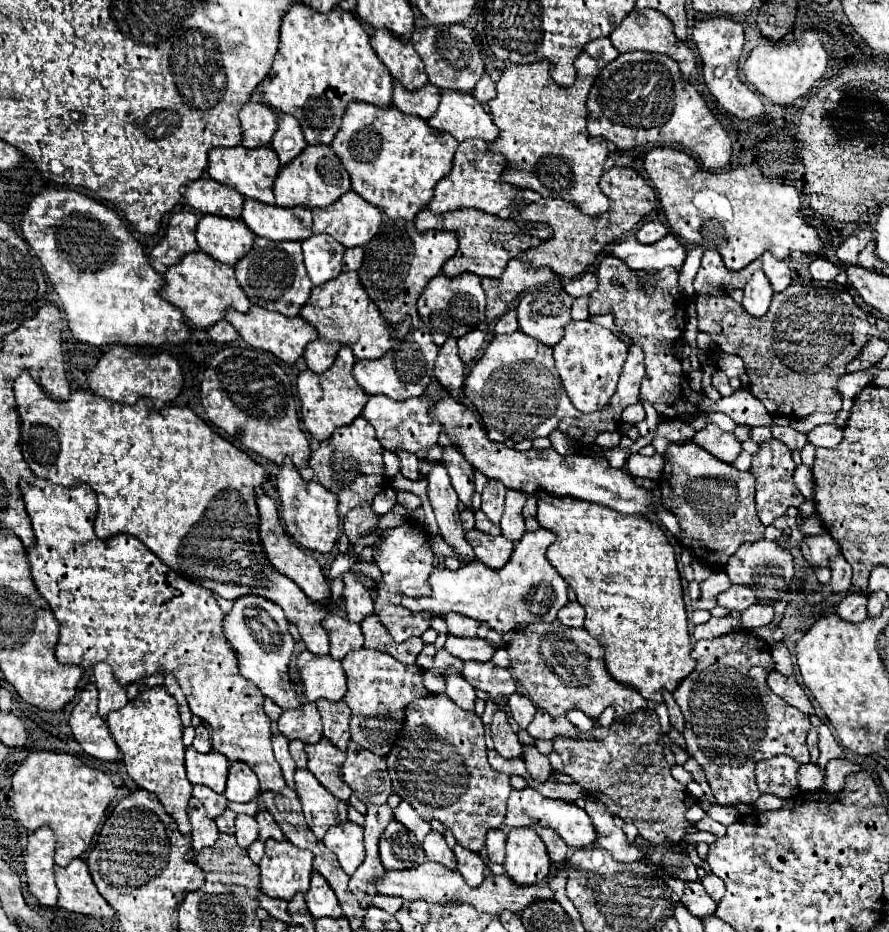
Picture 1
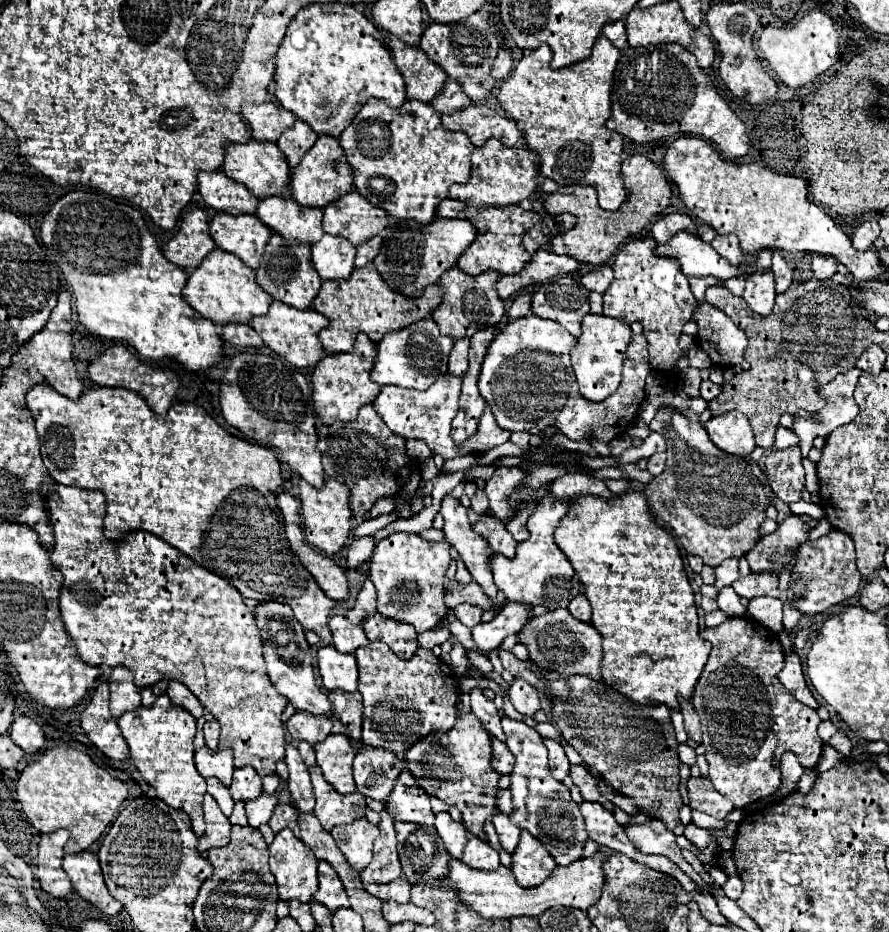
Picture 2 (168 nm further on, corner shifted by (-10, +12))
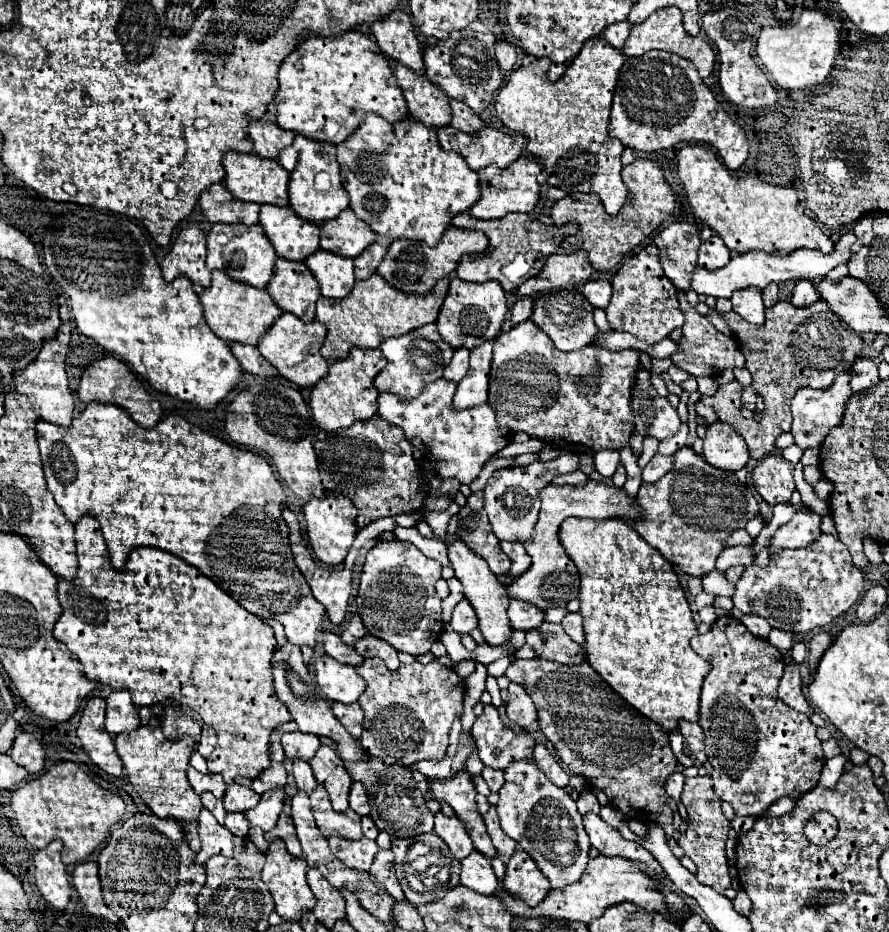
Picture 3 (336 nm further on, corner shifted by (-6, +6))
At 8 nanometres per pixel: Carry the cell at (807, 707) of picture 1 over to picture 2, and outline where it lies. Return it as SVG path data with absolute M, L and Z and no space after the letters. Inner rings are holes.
M789 651L785 655L785 667L779 673L779 681L785 685L785 689L789 693L795 695L795 699L799 699L803 705L809 705L811 709L817 709L819 703L815 701L813 693L809 691L805 679L803 679L803 669L801 669L801 659L795 651Z

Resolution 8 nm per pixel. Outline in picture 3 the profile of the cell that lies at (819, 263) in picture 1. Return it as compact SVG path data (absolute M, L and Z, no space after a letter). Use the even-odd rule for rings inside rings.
M799 279L797 285L795 285L791 303L797 305L797 307L803 307L803 305L811 305L817 299L819 299L819 291L815 291L815 281Z

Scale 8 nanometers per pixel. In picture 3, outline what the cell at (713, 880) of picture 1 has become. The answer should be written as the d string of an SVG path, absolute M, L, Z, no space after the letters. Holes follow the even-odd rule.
M743 889L737 891L737 897L733 899L733 907L735 907L735 911L739 911L743 915L749 915L749 911L751 911L751 899L747 897L747 893Z

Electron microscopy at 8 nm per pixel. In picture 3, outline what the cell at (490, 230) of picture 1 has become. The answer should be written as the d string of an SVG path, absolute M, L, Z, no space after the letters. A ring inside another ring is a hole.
M459 213L459 215L455 215L451 219L451 225L465 227L465 229L479 229L479 231L483 231L489 237L489 249L481 257L479 255L477 257L463 257L459 261L457 277L463 279L463 281L473 281L473 283L485 283L489 279L497 279L505 291L513 291L515 289L515 283L511 283L501 273L501 267L505 263L509 263L517 253L523 253L523 255L529 253L529 265L531 265L529 275L537 275L541 271L547 255L551 255L561 245L561 241L567 235L575 235L577 229L579 229L575 223L563 225L563 227L543 225L539 219L531 219L527 213L509 213L503 219L489 219L489 221L479 221L479 219L471 217L469 213Z

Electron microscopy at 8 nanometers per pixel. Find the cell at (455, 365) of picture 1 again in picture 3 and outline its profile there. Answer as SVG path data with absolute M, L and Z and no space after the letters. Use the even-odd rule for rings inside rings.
M461 347L455 351L451 363L445 367L445 379L459 383L465 377L467 369L469 369L469 351L465 347Z

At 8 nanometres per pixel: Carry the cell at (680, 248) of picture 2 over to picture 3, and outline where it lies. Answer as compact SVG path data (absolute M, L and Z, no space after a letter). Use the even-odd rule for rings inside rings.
M845 233L839 243L835 245L835 251L825 255L821 251L813 251L813 249L797 249L791 255L771 255L765 251L749 251L743 255L735 255L729 265L721 267L719 271L707 271L707 267L695 267L695 271L691 273L691 289L695 289L697 293L705 293L705 295L715 295L715 297L731 297L735 291L743 289L743 287L757 287L757 289L765 289L771 281L775 283L783 283L787 279L815 279L815 277L825 277L833 267L847 263L851 259L851 245L855 243L855 235L853 233Z

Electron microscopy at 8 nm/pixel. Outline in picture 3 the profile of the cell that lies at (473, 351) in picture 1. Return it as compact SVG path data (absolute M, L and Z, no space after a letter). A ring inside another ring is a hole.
M491 341L481 343L475 351L471 351L471 365L467 375L459 381L455 393L455 409L477 407L479 403L487 401L487 383L489 383L489 367L491 367Z

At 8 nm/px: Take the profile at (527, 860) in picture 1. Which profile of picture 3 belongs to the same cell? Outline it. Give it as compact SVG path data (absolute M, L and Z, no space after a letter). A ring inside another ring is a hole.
M515 847L515 853L511 855L507 863L507 873L503 877L503 889L523 899L527 905L535 907L545 899L551 885L547 883L539 867L531 863L531 857L523 849Z

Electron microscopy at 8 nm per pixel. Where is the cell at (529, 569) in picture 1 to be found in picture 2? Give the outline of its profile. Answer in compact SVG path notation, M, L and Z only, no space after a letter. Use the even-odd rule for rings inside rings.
M545 495L535 511L531 513L527 527L531 537L517 545L515 559L507 559L503 555L491 556L491 569L495 577L495 585L505 593L507 601L519 601L527 605L545 605L547 609L567 607L573 597L579 595L579 577L571 567L565 553L553 543L553 531L559 525L559 519L569 511L571 499L569 497L553 497Z

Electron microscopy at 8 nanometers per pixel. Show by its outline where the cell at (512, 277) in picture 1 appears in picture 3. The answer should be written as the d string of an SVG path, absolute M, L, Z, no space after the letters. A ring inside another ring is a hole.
M561 247L547 257L547 263L539 275L521 283L513 293L517 297L527 297L547 289L563 289L573 283L589 281L593 275L593 267L583 251L579 253L565 253Z

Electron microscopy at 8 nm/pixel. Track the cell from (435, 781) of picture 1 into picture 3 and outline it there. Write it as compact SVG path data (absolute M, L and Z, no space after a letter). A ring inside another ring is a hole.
M461 769L449 779L429 779L429 789L435 801L453 807L455 815L461 819L469 837L473 839L475 849L485 857L495 857L497 851L491 843L491 837L487 835L483 817L477 811L477 789L473 785L473 775L467 769Z

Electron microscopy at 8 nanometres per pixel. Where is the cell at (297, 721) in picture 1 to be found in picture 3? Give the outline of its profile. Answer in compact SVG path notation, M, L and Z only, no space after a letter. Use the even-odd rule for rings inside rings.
M291 731L291 733L283 733L281 737L281 743L283 743L283 749L285 749L285 755L289 759L305 759L309 761L315 751L319 749L319 737L317 735L311 735L311 733L301 733L301 731Z

